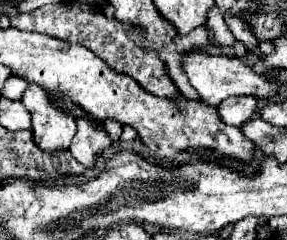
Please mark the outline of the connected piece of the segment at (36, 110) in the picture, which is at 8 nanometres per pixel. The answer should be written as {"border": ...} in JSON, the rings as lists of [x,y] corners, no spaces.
{"border":[[[28,84],[22,104],[32,116],[32,138],[40,150],[58,152],[70,148],[76,134],[76,122],[72,122],[74,118],[68,112],[50,102],[48,92],[42,86]]]}

